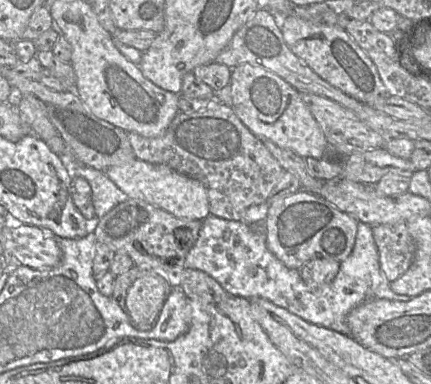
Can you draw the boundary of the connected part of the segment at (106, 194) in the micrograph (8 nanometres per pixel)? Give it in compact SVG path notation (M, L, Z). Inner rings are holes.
M75 163L68 167L68 172L73 179L82 177L89 183L95 216L98 219L129 198L102 171Z

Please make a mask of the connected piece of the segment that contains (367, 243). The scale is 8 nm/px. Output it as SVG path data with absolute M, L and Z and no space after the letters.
M208 215L201 220L201 228L196 243L186 257L186 268L201 270L215 279L229 294L247 299L264 298L273 304L284 308L303 320L318 326L332 329L338 333L350 336L347 324L349 312L363 302L374 299L389 299L409 301L412 297L399 295L390 288L390 282L385 277L379 264L379 253L374 241L372 226L359 222L355 245L350 256L340 263L335 279L320 287L309 287L303 280L299 269L292 269L282 263L267 247L265 234L258 234L251 226L235 220L226 220L214 215Z

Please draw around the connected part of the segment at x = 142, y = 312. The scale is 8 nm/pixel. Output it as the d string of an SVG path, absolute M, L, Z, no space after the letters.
M145 270L127 291L125 305L131 325L137 330L151 330L172 290L159 274Z

